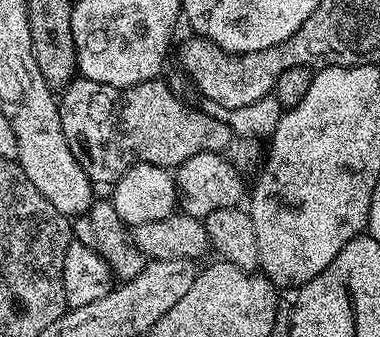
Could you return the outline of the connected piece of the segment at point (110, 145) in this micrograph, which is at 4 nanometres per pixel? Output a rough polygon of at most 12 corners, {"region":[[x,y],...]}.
{"region":[[75,77],[63,137],[95,185],[137,163],[210,151],[246,169],[263,151],[160,78]]}

